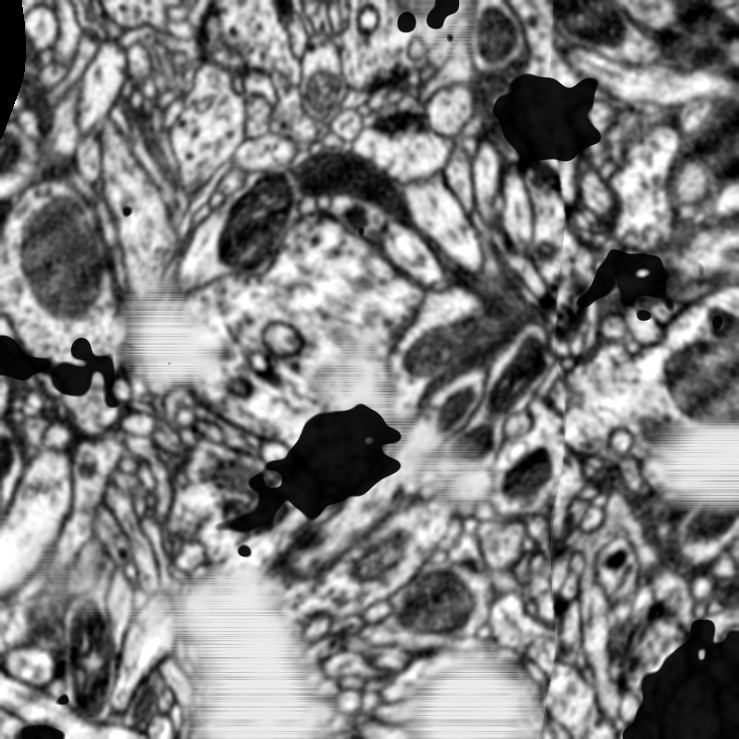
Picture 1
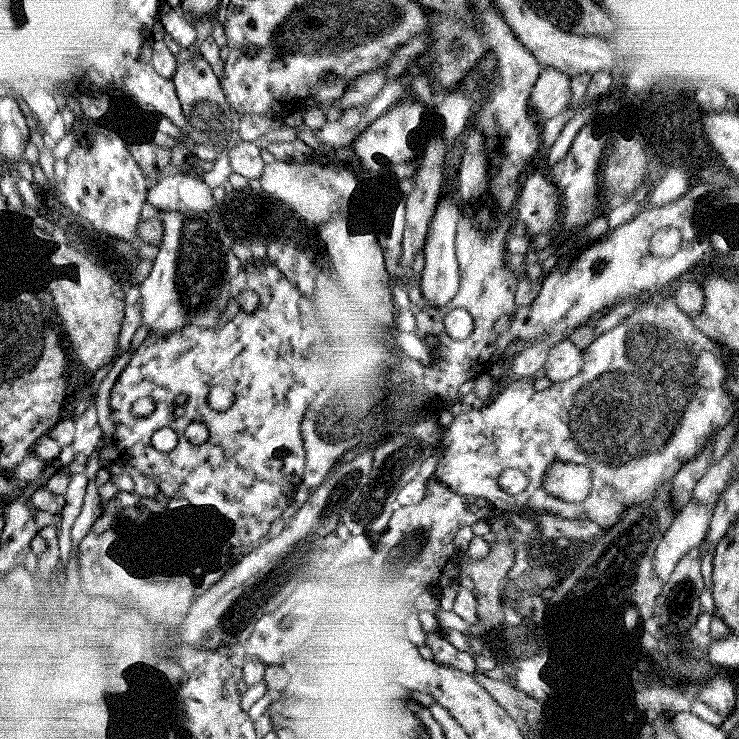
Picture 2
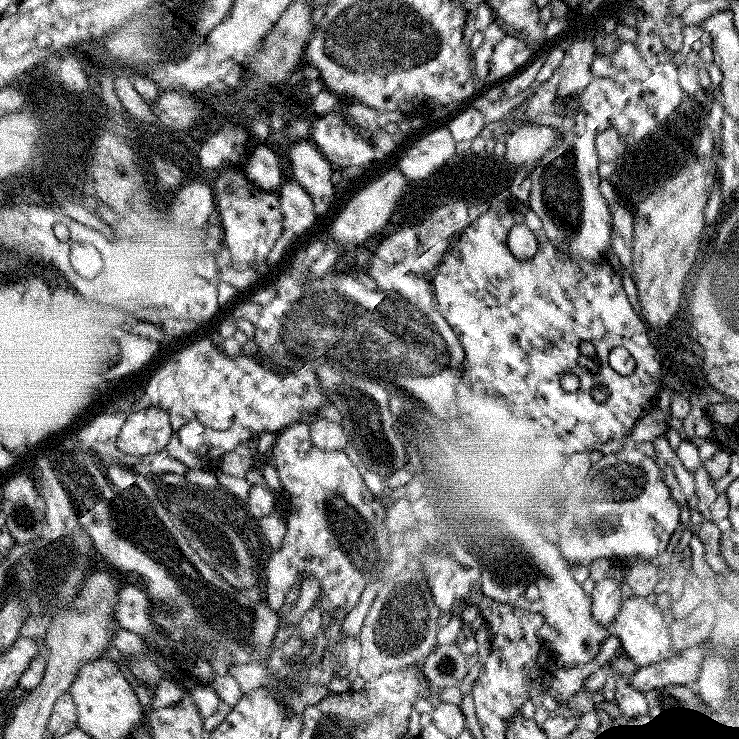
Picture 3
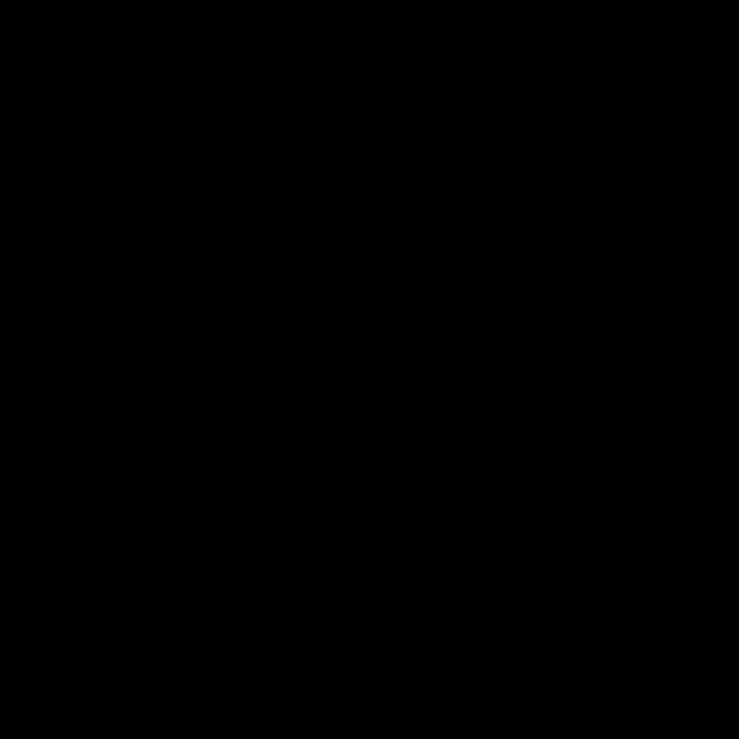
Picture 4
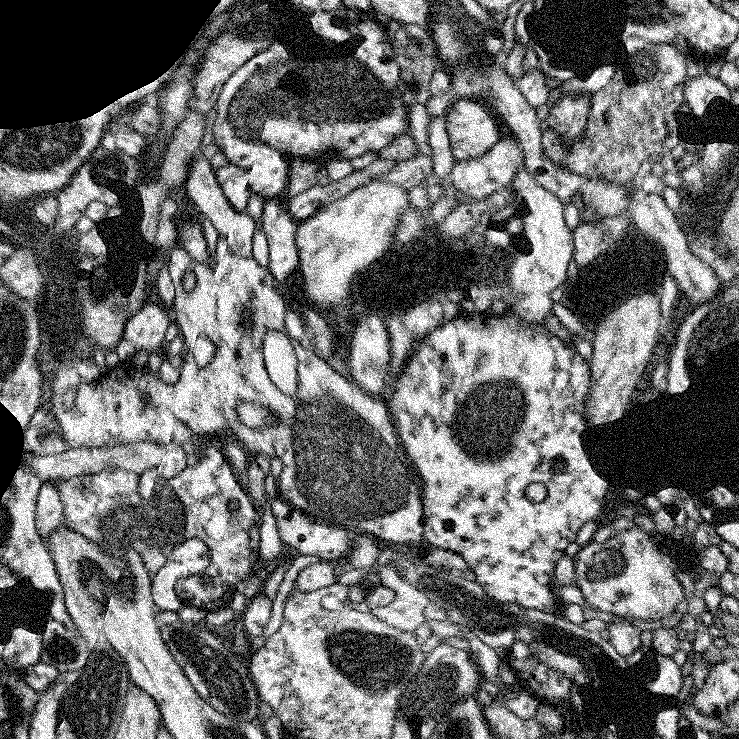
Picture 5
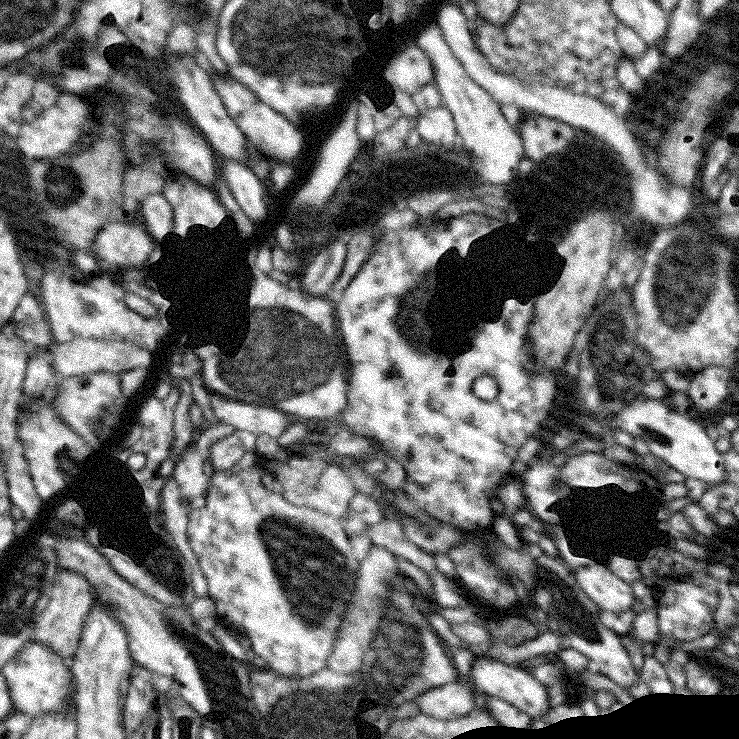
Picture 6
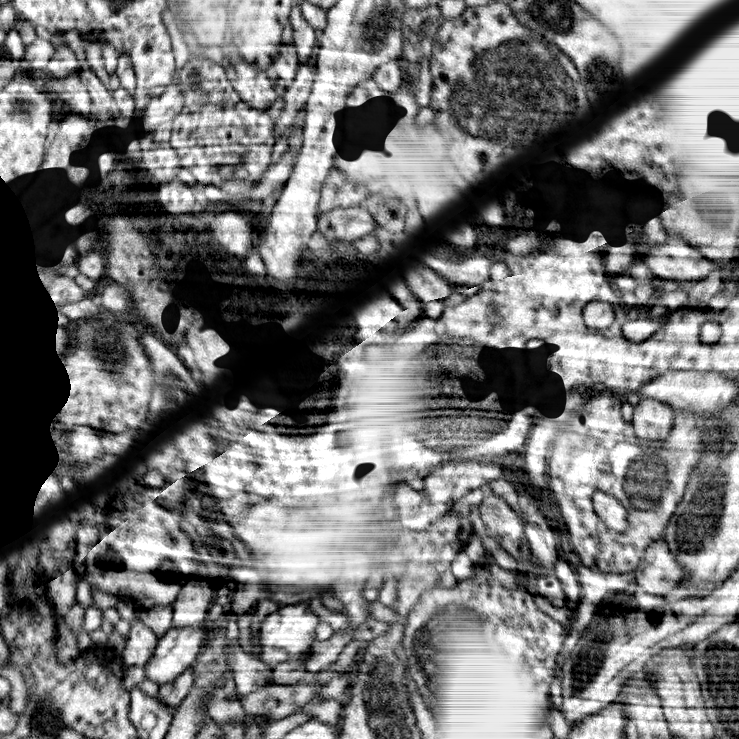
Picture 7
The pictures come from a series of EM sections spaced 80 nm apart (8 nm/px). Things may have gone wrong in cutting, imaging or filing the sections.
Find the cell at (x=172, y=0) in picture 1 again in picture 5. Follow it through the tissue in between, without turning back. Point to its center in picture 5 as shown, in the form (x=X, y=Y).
(x=637, y=0)

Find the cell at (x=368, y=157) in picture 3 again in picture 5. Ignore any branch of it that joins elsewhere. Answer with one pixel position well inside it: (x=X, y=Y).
(x=265, y=172)

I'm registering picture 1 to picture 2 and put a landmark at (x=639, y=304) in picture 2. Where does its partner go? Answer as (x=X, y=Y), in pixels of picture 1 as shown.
(x=714, y=298)

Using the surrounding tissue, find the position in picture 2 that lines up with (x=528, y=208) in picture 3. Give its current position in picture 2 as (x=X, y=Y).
(x=235, y=268)

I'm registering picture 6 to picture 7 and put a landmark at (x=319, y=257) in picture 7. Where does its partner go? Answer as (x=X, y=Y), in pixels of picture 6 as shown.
(x=461, y=151)

